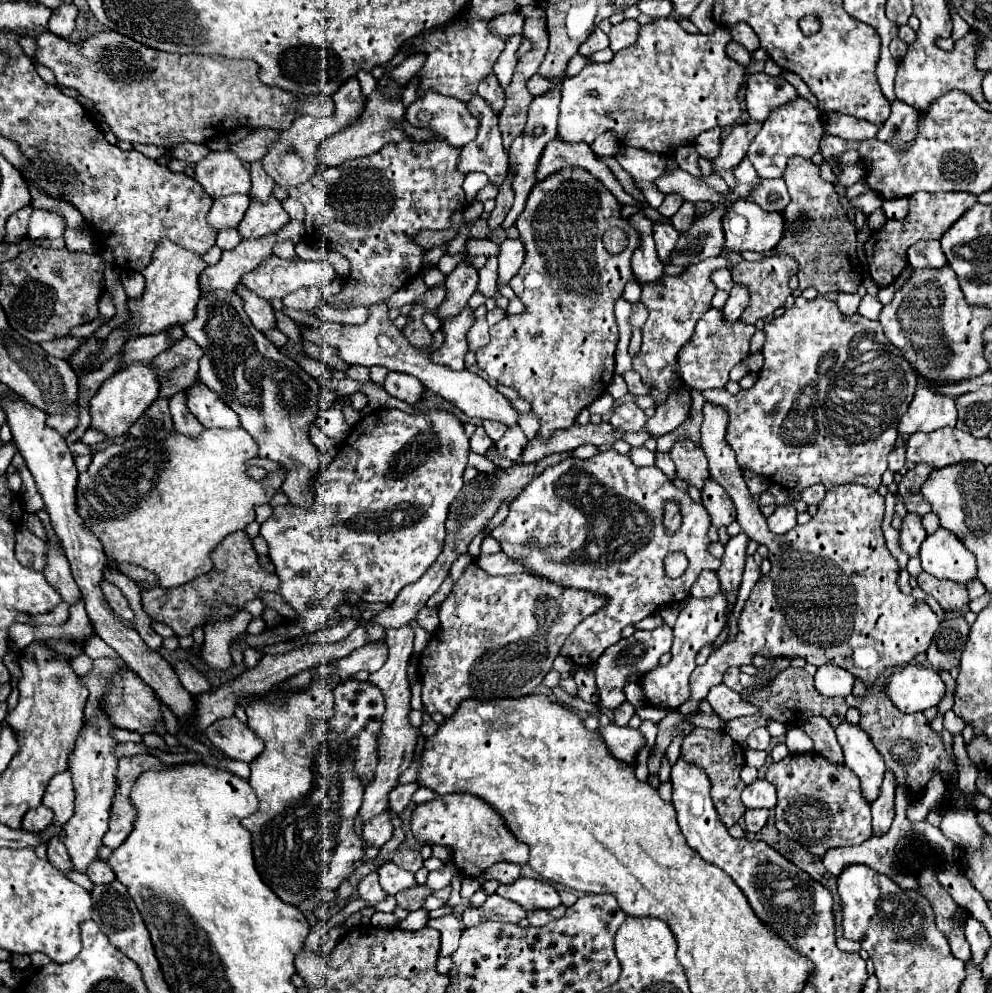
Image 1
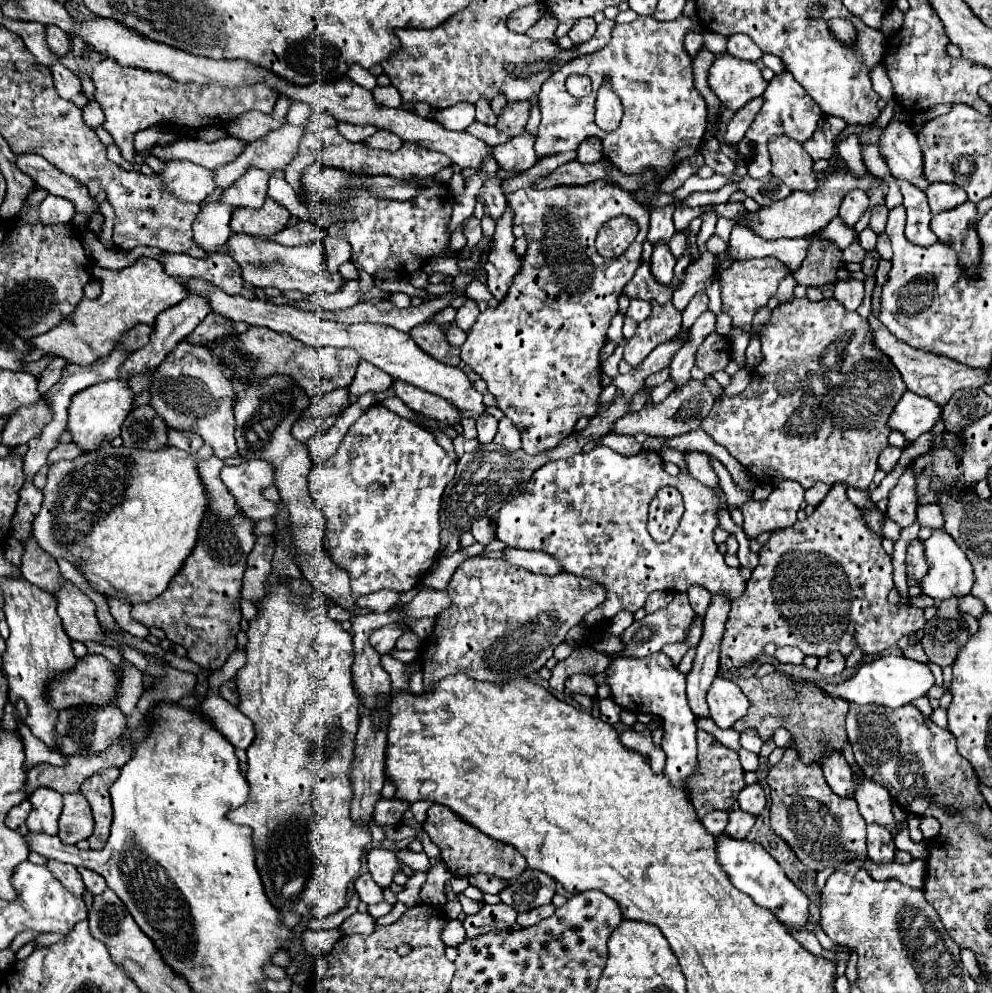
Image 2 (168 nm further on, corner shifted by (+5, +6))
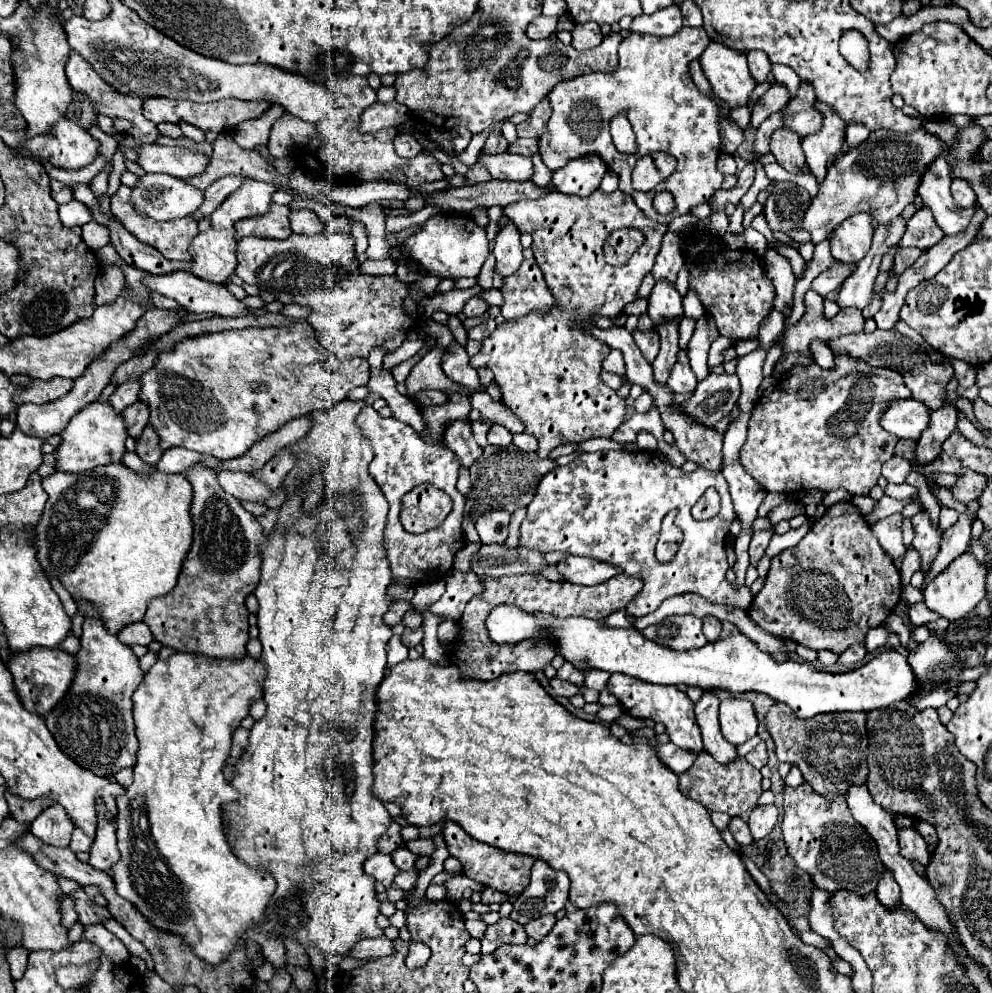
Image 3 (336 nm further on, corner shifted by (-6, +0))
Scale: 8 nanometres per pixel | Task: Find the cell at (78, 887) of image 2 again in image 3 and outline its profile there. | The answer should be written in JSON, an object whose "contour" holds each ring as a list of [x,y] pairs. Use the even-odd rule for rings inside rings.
{"contour":[[[79,886],[77,890],[73,890],[69,894],[75,902],[75,912],[79,914],[79,922],[81,924],[95,924],[95,922],[105,922],[111,914],[107,908],[95,904],[93,900],[87,900],[87,894],[83,890],[83,886]]]}

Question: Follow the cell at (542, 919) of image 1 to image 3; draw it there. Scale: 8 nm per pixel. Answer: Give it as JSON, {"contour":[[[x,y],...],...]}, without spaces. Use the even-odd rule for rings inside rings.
{"contour":[[[555,914],[541,916],[541,918],[535,918],[529,924],[525,924],[525,932],[527,932],[527,936],[531,936],[535,940],[541,940],[543,936],[547,936],[547,932],[551,932],[551,928],[553,928],[555,922],[557,922]]]}

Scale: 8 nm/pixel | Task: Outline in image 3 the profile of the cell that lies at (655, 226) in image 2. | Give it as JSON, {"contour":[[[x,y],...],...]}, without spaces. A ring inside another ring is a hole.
{"contour":[[[669,230],[663,236],[663,244],[661,244],[661,250],[657,254],[657,262],[653,266],[655,280],[667,278],[669,282],[675,282],[681,264],[683,264],[683,242],[681,242],[681,236]]]}

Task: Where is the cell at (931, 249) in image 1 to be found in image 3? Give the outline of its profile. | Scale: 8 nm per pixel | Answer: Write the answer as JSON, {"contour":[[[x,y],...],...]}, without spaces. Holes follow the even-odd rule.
{"contour":[[[927,206],[919,208],[913,218],[907,222],[907,232],[903,234],[899,246],[915,246],[915,248],[931,248],[943,238],[943,230],[935,224],[935,218]]]}

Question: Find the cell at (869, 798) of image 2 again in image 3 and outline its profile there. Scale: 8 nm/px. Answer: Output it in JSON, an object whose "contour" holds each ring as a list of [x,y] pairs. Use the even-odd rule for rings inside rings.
{"contour":[[[911,824],[907,828],[901,828],[897,832],[897,836],[899,836],[899,852],[901,852],[901,856],[905,856],[907,860],[917,860],[923,866],[929,864],[929,858],[931,858],[929,846],[923,840],[923,836],[919,836],[919,832],[915,832],[915,824]]]}

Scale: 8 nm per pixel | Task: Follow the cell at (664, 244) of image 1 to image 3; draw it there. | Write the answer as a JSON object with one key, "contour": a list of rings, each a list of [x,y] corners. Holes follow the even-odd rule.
{"contour":[[[659,280],[651,290],[647,314],[653,318],[655,326],[665,320],[679,320],[683,316],[681,300],[683,296],[677,292],[675,284],[667,284],[667,280]]]}

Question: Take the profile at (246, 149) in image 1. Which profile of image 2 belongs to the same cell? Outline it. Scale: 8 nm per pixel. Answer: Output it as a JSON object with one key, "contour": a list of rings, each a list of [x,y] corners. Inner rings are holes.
{"contour":[[[230,136],[216,140],[212,144],[200,138],[184,138],[184,140],[174,140],[168,144],[152,146],[148,152],[162,162],[188,160],[188,162],[194,162],[198,166],[212,170],[214,166],[224,166],[232,162],[232,158],[236,158],[244,150],[244,146],[246,146],[244,140],[230,138]]]}

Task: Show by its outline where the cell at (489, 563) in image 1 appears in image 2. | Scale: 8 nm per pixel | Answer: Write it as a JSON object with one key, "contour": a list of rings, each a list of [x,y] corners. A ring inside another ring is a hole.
{"contour":[[[508,548],[504,550],[506,554],[506,560],[516,564],[516,566],[522,566],[530,572],[536,572],[536,574],[546,574],[546,576],[556,576],[560,572],[564,572],[562,564],[546,554],[546,552],[534,552],[534,550],[520,550],[520,548]]]}

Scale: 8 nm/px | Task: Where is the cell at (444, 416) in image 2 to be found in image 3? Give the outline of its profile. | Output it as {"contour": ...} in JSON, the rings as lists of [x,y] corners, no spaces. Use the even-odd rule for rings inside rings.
{"contour":[[[455,420],[455,424],[447,424],[447,432],[443,432],[443,442],[457,454],[459,462],[469,468],[479,456],[481,448],[477,446],[475,438],[471,436],[471,422],[463,424],[461,420]]]}

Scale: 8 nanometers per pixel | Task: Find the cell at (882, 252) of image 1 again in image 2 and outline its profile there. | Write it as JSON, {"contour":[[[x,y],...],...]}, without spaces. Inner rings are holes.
{"contour":[[[930,184],[930,188],[926,190],[926,196],[932,208],[932,214],[956,208],[968,200],[966,192],[956,184]]]}

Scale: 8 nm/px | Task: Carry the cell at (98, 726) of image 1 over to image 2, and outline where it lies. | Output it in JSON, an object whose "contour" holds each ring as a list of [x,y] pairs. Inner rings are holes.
{"contour":[[[64,794],[64,810],[60,814],[58,838],[64,844],[76,844],[92,834],[94,818],[86,798],[78,794]]]}

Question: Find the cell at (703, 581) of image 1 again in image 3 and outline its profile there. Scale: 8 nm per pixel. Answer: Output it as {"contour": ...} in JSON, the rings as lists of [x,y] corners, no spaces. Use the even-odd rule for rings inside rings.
{"contour":[[[705,616],[703,618],[703,634],[707,636],[709,642],[715,642],[721,634],[721,620],[715,616]]]}

